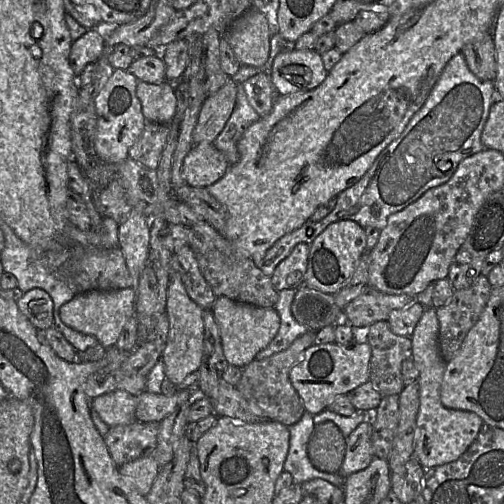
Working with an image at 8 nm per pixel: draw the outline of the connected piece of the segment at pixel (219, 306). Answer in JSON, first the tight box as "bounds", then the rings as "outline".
{"bounds":[211,296,280,368],"outline":[[[226,296],[217,297],[211,311],[219,327],[225,358],[230,365],[240,368],[255,359],[257,353],[271,342],[280,326],[280,316],[274,307],[239,303]]]}

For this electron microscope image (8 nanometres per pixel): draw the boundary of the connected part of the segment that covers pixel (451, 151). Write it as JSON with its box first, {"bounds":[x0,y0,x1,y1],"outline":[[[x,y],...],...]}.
{"bounds":[252,52,497,276],"outline":[[[462,52],[450,59],[423,106],[414,114],[403,132],[375,159],[368,171],[336,198],[333,210],[317,222],[306,221],[283,235],[264,253],[252,260],[266,275],[272,276],[276,266],[298,243],[310,245],[330,224],[353,220],[361,227],[382,230],[388,217],[416,201],[428,189],[447,182],[465,158],[488,149],[481,141],[490,108],[497,100],[494,81],[481,80],[469,69]]]}

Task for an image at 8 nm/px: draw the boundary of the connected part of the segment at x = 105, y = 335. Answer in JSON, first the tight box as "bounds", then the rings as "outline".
{"bounds":[60,287,136,348],"outline":[[[133,287],[120,290],[92,290],[78,294],[72,301],[60,308],[60,318],[72,329],[94,336],[104,348],[116,345],[119,336],[128,322],[135,316],[136,292]]]}

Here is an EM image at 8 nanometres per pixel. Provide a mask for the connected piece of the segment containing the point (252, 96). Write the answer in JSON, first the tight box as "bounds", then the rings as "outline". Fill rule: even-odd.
{"bounds":[242,71,279,117],"outline":[[[262,71],[247,79],[242,84],[248,101],[254,110],[261,117],[268,115],[279,97],[270,73]]]}

